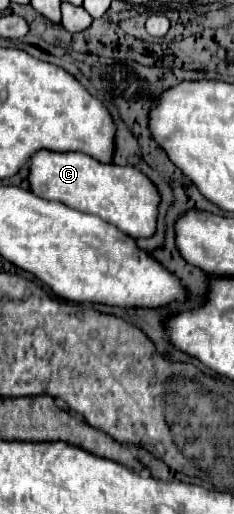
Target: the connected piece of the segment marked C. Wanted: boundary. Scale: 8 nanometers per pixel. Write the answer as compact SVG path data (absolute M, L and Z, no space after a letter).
M41 150L31 158L29 182L33 194L45 200L67 204L79 212L101 216L133 238L151 238L157 230L157 210L161 196L157 186L137 168L103 164L83 152L59 154Z

